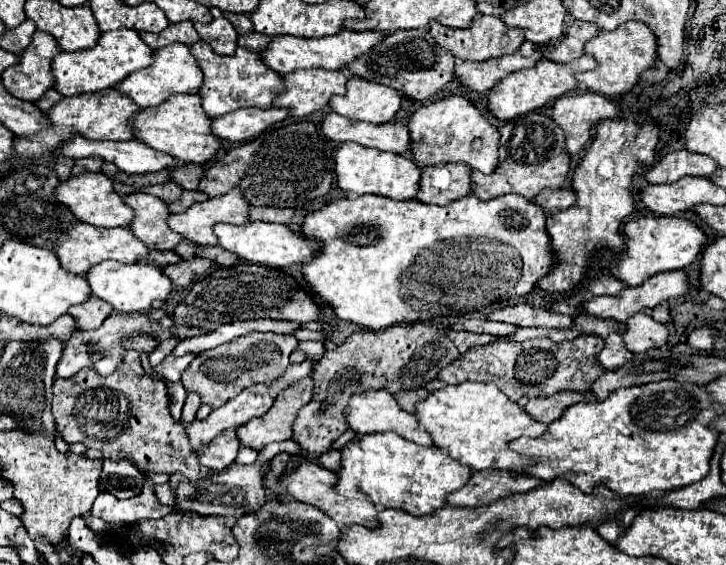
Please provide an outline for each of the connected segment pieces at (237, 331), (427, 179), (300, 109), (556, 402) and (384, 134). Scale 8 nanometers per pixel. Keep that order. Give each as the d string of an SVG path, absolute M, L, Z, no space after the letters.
M256 319L256 321L242 321L242 323L228 323L218 327L216 331L208 335L200 335L194 339L184 339L176 345L174 355L186 355L186 353L200 353L206 349L214 349L222 343L230 343L232 339L240 335L248 335L252 331L274 331L274 333L294 333L298 329L296 323L288 321L272 321L272 319Z
M462 163L426 167L420 177L420 189L414 197L420 203L448 205L460 197L470 195L470 167Z
M300 69L282 77L284 91L274 97L272 107L290 109L290 117L302 119L308 113L320 111L328 105L332 95L346 93L346 77L342 71Z
M564 391L564 393L556 393L554 397L536 397L536 399L530 399L524 407L524 411L540 421L540 423L552 423L556 421L564 409L568 409L570 405L574 403L594 403L596 397L594 393L590 391L584 391L584 393L578 393L578 391Z
M334 111L322 117L322 135L330 141L344 143L352 141L364 147L374 147L380 151L392 151L398 155L410 155L410 135L404 123L392 121L384 125L372 125L364 121L350 121Z

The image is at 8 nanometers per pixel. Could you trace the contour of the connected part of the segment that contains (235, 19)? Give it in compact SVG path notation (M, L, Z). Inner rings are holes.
M226 13L226 19L234 25L234 29L242 35L242 33L250 33L254 31L252 29L252 23L250 23L250 15L232 15L232 13Z

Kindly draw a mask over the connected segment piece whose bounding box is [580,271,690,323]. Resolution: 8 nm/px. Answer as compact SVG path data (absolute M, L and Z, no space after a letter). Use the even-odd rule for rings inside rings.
M670 271L670 273L658 273L654 277L648 277L642 285L638 287L628 287L618 295L600 295L600 297L592 297L586 303L582 303L582 313L586 315L594 315L598 319L612 319L616 323L624 323L630 315L638 313L638 311L646 311L646 309L654 309L658 303L662 301L672 301L678 299L682 295L686 295L686 291L690 289L688 285L688 277L684 271Z

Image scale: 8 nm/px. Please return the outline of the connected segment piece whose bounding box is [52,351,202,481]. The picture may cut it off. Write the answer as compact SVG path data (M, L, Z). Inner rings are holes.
M128 351L122 359L122 365L110 377L102 377L94 369L80 369L70 379L54 381L54 397L52 397L52 415L56 419L58 431L62 439L70 443L82 443L86 449L100 451L106 459L128 459L140 471L166 473L172 475L180 471L190 481L198 481L202 467L196 459L196 453L190 449L186 429L180 421L174 421L168 411L168 391L160 377L152 377L144 371L138 351Z

